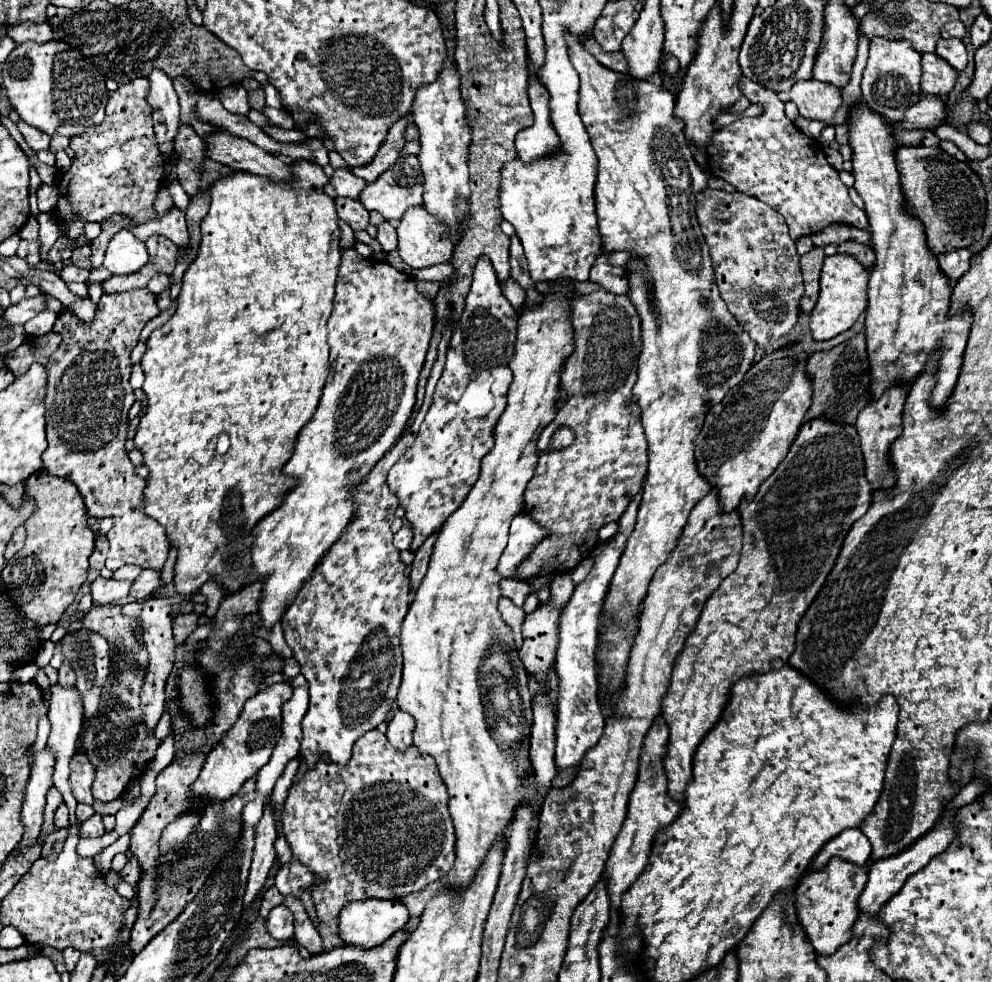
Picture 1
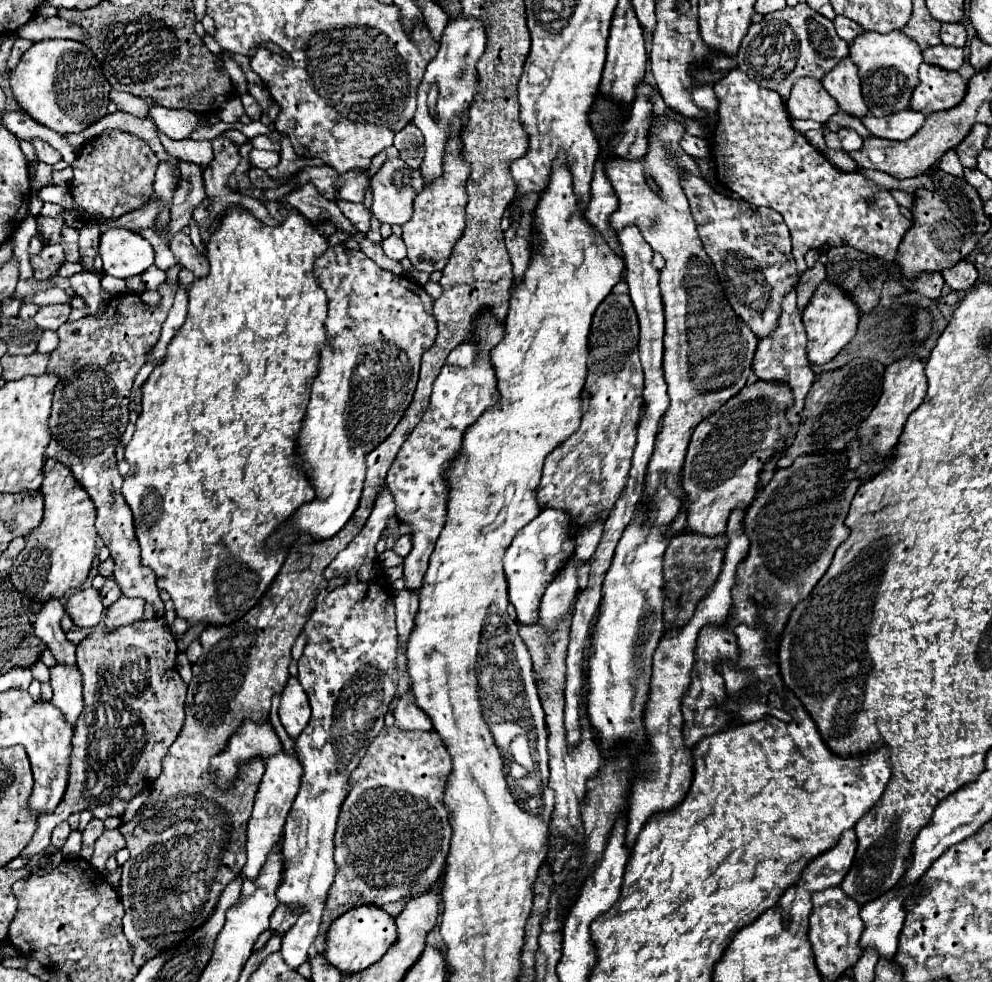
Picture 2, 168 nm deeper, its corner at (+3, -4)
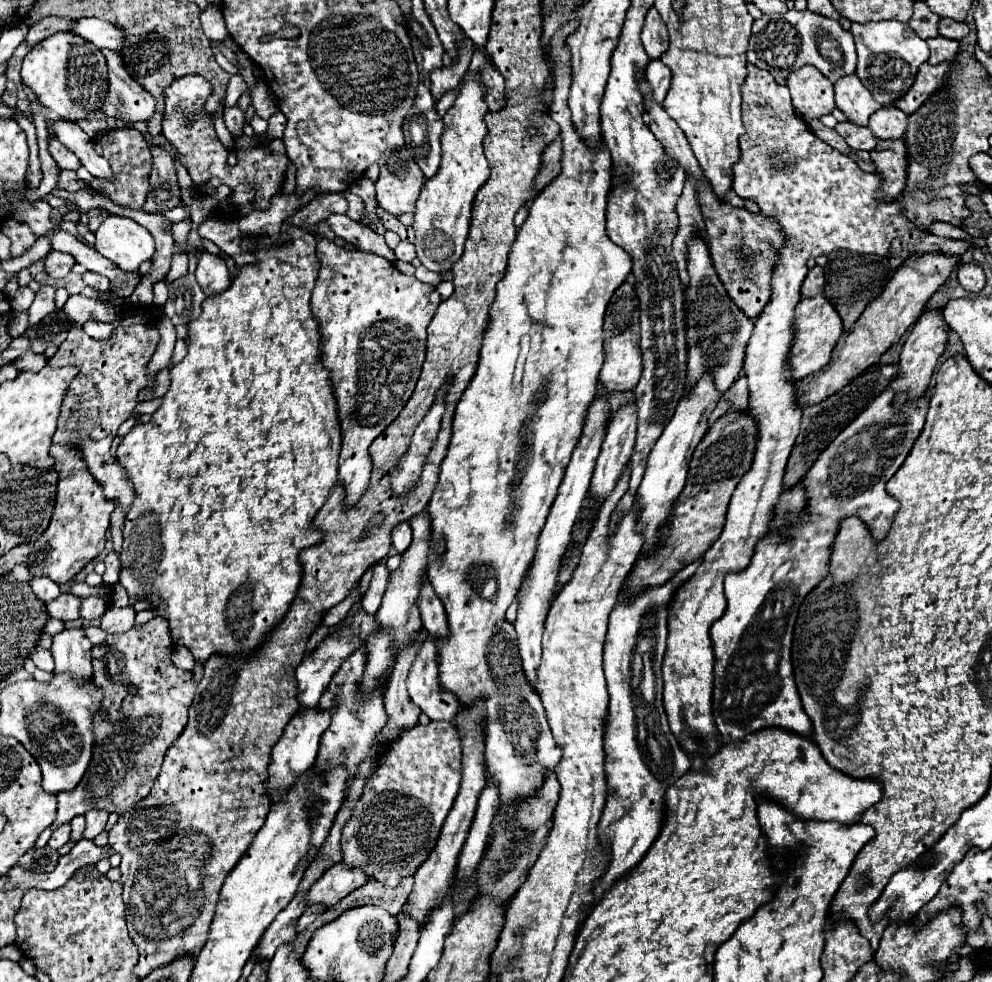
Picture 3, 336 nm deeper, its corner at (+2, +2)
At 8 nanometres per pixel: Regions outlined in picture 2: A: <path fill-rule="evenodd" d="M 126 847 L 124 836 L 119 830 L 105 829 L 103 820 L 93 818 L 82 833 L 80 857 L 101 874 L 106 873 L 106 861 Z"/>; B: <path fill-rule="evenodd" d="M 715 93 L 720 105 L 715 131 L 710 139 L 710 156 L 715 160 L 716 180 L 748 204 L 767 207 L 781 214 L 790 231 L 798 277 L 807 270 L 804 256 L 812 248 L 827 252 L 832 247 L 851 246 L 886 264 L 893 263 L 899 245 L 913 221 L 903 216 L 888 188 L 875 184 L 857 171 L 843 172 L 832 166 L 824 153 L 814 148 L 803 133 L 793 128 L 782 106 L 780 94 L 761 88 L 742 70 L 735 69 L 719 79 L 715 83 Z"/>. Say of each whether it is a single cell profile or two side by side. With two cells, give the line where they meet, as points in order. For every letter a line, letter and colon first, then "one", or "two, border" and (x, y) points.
A: two, border (105, 829), (95, 841), (94, 850), (89, 861)
B: one

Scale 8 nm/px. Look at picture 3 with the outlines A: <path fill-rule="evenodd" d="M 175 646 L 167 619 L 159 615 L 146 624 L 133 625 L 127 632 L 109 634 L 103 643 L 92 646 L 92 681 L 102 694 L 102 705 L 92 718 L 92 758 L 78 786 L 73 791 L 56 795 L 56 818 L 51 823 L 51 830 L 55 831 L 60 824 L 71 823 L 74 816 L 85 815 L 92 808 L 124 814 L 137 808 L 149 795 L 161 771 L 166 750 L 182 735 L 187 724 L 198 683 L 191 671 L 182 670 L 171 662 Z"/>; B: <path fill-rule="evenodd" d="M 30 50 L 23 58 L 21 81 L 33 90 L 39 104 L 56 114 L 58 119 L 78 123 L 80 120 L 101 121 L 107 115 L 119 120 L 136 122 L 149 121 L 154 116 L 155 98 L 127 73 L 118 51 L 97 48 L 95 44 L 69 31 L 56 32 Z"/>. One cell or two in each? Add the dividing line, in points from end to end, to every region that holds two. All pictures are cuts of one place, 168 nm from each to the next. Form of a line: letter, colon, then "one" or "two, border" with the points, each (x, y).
A: one
B: two, border (101, 49), (108, 81), (106, 97), (102, 103), (102, 112), (105, 115)

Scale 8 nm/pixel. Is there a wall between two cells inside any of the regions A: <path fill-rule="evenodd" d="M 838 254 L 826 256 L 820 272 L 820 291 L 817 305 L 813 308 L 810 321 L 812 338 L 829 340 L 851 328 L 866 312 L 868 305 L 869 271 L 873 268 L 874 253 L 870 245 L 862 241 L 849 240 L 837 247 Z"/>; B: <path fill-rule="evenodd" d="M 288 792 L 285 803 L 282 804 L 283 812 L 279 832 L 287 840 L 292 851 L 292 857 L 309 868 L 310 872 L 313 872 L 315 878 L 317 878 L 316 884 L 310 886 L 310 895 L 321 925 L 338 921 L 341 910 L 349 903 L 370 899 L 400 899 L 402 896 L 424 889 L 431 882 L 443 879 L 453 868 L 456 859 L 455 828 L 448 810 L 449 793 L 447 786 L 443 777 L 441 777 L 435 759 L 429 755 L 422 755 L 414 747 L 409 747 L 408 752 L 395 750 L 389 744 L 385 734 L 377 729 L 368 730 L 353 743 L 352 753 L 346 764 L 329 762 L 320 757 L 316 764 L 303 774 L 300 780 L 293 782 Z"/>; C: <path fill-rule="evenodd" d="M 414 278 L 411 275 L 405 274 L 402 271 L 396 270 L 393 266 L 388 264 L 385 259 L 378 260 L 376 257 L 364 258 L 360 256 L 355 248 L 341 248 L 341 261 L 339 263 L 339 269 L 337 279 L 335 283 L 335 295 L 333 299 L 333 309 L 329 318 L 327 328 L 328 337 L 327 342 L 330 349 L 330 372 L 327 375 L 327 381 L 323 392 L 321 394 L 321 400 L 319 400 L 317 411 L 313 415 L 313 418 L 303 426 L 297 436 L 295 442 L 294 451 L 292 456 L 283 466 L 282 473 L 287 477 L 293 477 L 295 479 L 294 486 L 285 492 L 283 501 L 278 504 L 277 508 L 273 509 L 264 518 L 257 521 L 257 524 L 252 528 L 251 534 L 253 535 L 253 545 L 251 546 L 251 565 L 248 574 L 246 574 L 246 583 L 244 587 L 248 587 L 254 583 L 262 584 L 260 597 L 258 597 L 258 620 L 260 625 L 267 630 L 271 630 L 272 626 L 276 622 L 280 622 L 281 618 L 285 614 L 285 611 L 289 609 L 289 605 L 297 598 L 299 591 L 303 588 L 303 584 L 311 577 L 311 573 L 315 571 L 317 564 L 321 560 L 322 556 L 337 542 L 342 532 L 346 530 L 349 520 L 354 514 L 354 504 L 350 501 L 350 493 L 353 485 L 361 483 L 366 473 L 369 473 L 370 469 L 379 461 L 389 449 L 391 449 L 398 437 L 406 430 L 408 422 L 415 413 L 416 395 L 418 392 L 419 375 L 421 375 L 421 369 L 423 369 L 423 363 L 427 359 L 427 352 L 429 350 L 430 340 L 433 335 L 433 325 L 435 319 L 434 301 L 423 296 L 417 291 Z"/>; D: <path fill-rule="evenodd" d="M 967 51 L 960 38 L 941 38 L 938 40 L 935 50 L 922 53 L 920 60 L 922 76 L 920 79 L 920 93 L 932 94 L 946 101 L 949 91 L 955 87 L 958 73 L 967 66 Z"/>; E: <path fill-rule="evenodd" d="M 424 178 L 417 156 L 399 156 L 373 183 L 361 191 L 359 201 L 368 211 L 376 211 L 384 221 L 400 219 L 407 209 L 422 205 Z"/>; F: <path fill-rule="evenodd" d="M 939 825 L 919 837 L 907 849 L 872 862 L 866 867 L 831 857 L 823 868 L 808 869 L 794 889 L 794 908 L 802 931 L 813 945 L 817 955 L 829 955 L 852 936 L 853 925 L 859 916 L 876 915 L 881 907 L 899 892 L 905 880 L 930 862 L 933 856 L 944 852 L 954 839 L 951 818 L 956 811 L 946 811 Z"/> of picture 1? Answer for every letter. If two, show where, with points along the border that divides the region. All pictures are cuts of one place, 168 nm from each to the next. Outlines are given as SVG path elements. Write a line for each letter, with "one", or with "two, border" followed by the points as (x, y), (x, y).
A: two, border (838, 253), (850, 253), (868, 271)
B: one
C: one
D: two, border (933, 51), (946, 61), (958, 72)
E: one
F: two, border (867, 866), (865, 885), (857, 896), (857, 913), (859, 915)

